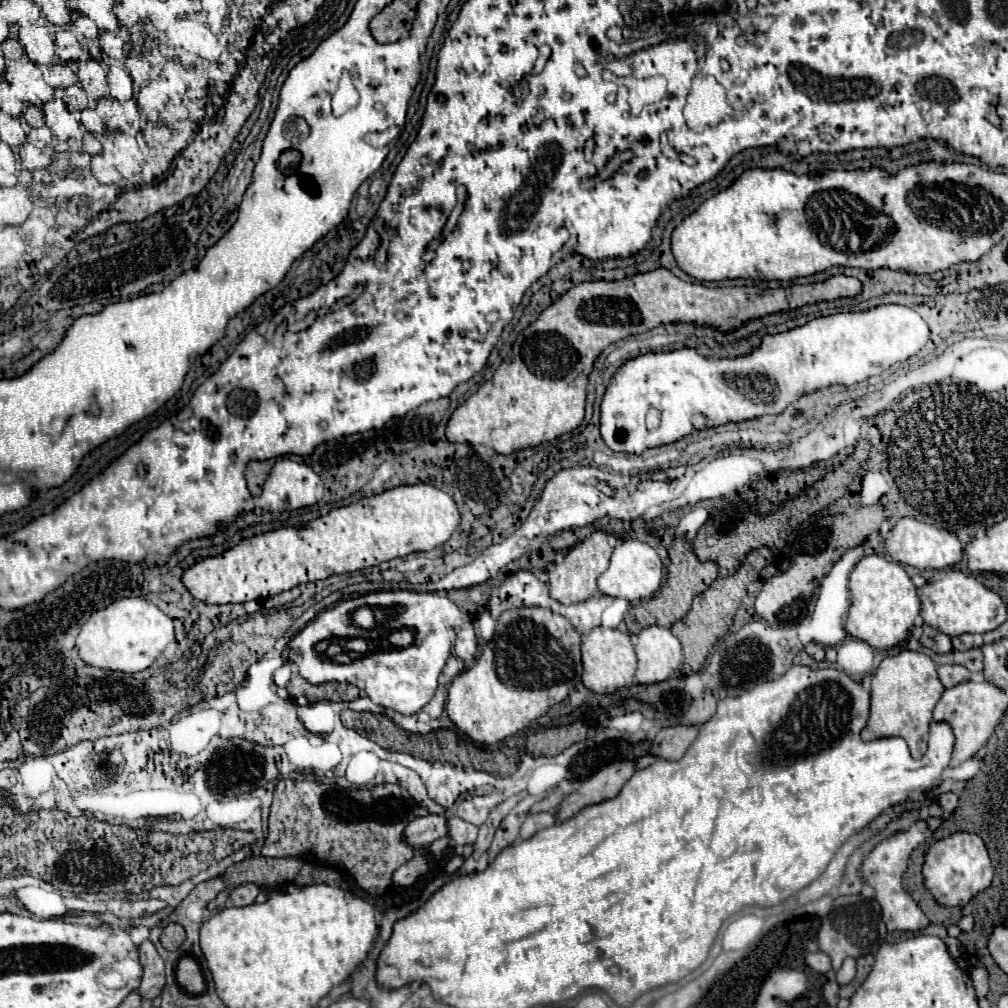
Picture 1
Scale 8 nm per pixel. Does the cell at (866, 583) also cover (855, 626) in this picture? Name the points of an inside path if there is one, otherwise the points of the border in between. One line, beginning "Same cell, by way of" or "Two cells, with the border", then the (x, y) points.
Same cell, by way of (864, 604)

